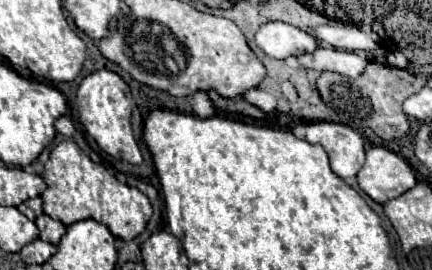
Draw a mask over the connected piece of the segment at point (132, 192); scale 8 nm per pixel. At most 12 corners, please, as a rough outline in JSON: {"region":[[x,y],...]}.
{"region":[[72,140],[44,166],[43,211],[70,226],[94,218],[120,240],[152,206]]}

